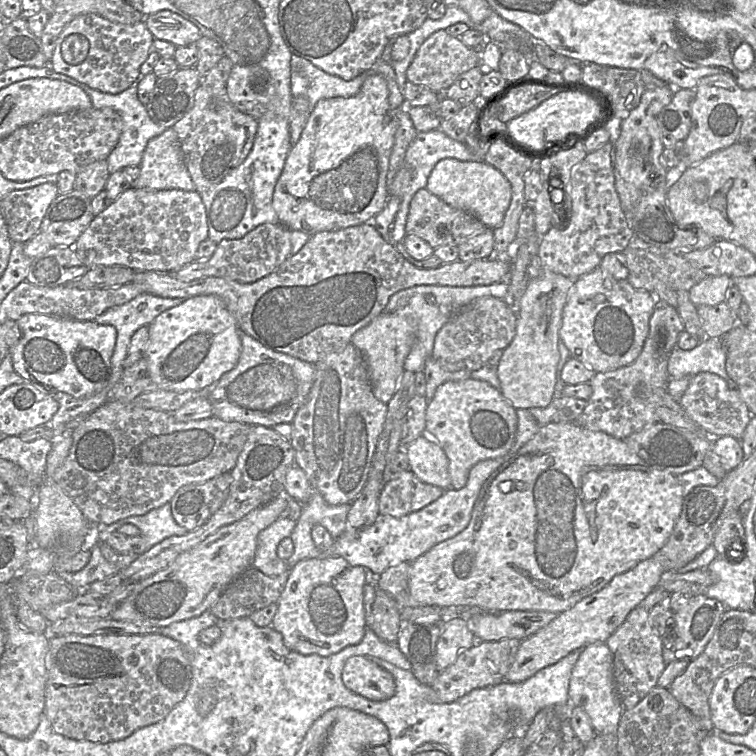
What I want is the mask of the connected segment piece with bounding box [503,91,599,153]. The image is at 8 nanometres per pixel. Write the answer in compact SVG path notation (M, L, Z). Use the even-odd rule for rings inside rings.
M560 92L536 108L510 120L503 134L511 142L530 152L540 152L547 145L561 144L568 137L580 134L599 115L598 103L579 92Z

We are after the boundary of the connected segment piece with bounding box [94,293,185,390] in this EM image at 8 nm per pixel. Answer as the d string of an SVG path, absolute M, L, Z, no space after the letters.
M141 293L131 301L113 307L95 318L102 325L112 325L117 330L116 345L111 358L111 376L109 388L121 380L123 362L127 356L130 341L134 333L143 326L149 326L164 311L178 306L185 299L163 298Z

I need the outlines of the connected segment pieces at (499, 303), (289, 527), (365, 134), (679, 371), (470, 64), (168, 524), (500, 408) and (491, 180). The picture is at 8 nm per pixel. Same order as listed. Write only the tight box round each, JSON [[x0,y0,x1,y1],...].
[[432,297,517,372],[253,515,296,577],[272,73,396,235],[667,337,737,390],[407,30,482,96],[119,502,188,550],[426,376,517,488],[426,161,511,228]]

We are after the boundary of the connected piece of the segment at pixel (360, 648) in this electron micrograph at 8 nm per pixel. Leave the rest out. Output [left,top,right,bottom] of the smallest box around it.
[349,629,411,671]

